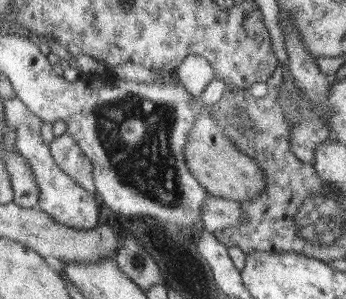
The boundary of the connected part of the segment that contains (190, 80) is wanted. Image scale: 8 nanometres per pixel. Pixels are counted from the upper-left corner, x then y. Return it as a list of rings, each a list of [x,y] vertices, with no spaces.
[[[190,53],[176,68],[179,82],[190,94],[199,96],[215,77],[214,70],[204,56]]]

